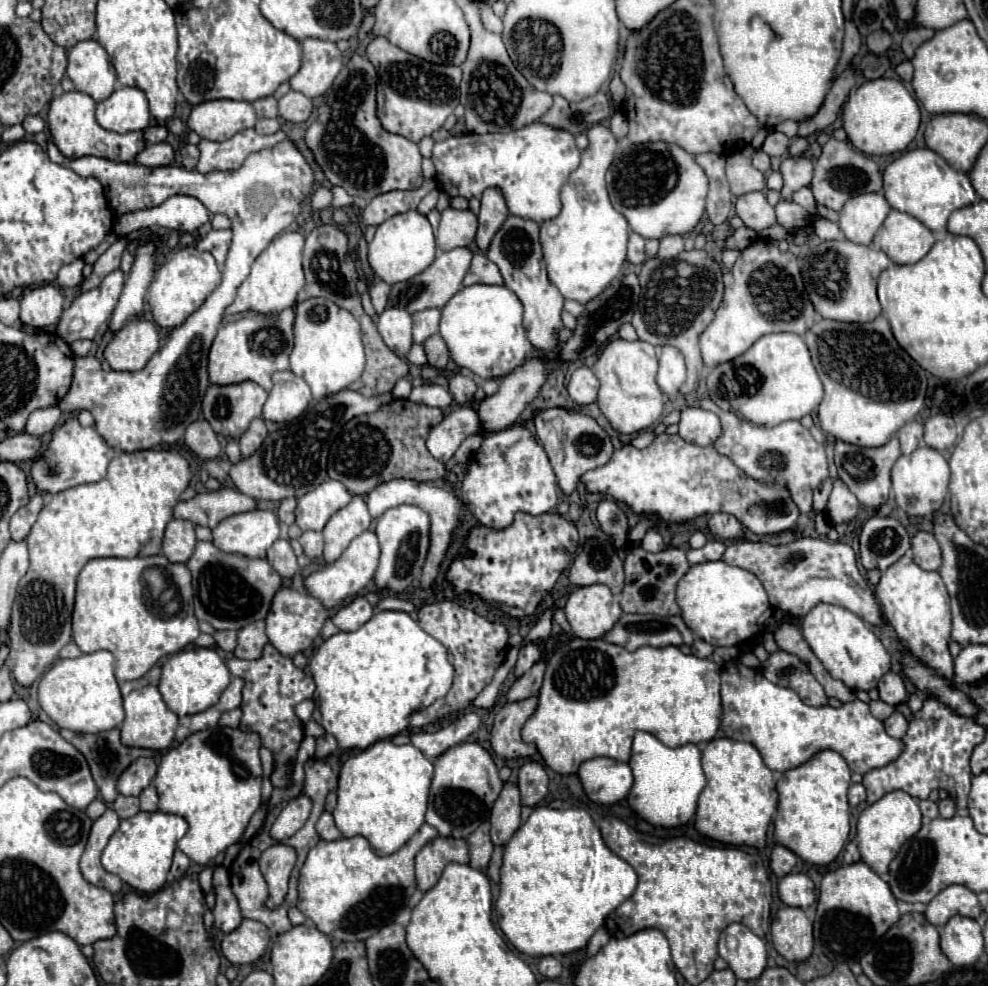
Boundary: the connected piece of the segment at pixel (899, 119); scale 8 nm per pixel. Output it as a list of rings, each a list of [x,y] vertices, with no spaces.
[[[878,78],[860,84],[856,92],[850,94],[842,108],[842,122],[848,140],[856,150],[870,156],[894,154],[906,150],[906,146],[914,140],[920,126],[920,108],[900,80]]]

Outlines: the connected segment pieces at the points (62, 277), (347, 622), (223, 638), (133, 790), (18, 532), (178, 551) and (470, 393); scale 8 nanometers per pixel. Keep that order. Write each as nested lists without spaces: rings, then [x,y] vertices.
[[[78,258],[72,264],[66,264],[60,272],[58,272],[58,284],[62,288],[80,288],[84,282],[82,276],[82,268],[84,268],[84,260]]]
[[[356,598],[350,606],[342,608],[342,610],[332,618],[332,622],[334,622],[340,630],[352,632],[352,630],[358,630],[362,624],[366,624],[372,616],[374,616],[374,608],[372,608],[364,598]]]
[[[218,630],[214,634],[214,640],[226,652],[232,652],[236,648],[236,632],[234,630]]]
[[[152,758],[134,760],[118,778],[118,792],[124,796],[140,796],[140,792],[154,780],[156,762]]]
[[[36,494],[36,496],[32,496],[30,504],[26,504],[26,508],[20,508],[20,510],[12,516],[12,520],[10,520],[10,534],[12,534],[12,540],[14,540],[14,542],[22,542],[22,540],[28,536],[32,524],[36,522],[36,518],[38,518],[38,514],[40,514],[42,504],[44,504],[42,496]]]
[[[170,520],[164,534],[162,546],[164,556],[174,564],[184,564],[192,556],[194,546],[196,546],[194,524],[190,524],[188,520]]]
[[[454,374],[450,378],[450,394],[454,396],[454,400],[460,406],[468,404],[474,398],[474,392],[476,392],[476,384],[472,378],[468,378],[464,374]]]

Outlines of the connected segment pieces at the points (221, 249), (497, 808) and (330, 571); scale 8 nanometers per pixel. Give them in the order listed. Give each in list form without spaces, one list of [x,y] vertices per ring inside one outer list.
[[[210,230],[202,240],[198,240],[196,248],[210,252],[216,258],[218,268],[222,270],[230,242],[232,242],[232,230]]]
[[[506,782],[504,790],[500,792],[500,798],[496,800],[494,808],[492,808],[492,830],[490,830],[490,838],[494,846],[504,846],[514,832],[520,828],[520,794],[518,794],[518,786]]]
[[[366,530],[364,534],[360,534],[358,538],[354,538],[350,542],[350,546],[344,550],[344,554],[330,566],[314,572],[312,576],[308,576],[304,580],[310,596],[322,600],[322,604],[326,606],[334,606],[340,604],[346,596],[352,594],[360,594],[364,588],[370,586],[370,582],[374,580],[376,568],[378,568],[378,560],[380,560],[380,544],[378,544],[378,536],[372,530]]]

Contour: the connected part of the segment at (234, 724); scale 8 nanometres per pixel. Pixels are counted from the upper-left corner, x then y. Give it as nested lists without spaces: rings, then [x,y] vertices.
[[[236,708],[232,712],[224,712],[222,718],[220,718],[220,726],[230,726],[230,728],[238,728],[240,724],[240,716],[242,716],[242,710]]]

